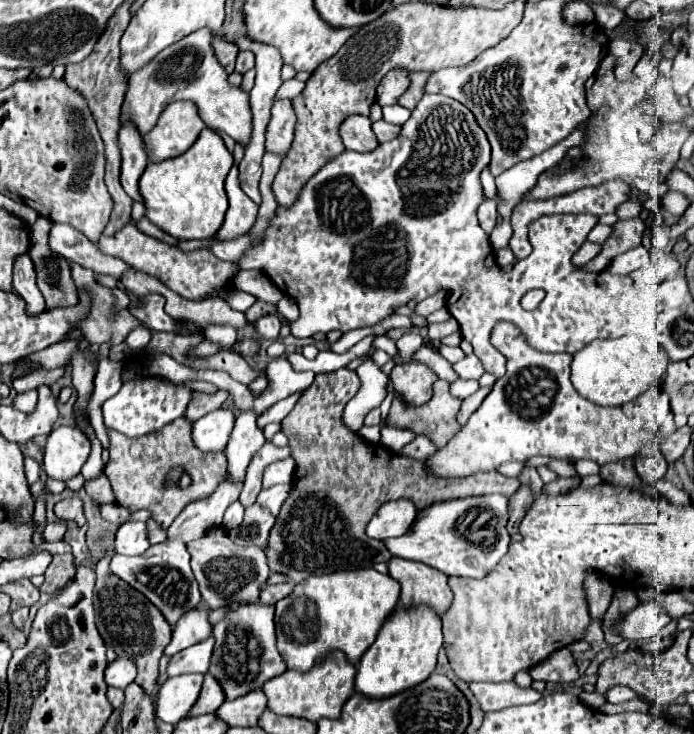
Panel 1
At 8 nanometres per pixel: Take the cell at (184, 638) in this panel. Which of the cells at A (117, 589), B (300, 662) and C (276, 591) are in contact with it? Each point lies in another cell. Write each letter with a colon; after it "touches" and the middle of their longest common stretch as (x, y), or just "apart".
A: touches (168, 642)
B: apart
C: apart

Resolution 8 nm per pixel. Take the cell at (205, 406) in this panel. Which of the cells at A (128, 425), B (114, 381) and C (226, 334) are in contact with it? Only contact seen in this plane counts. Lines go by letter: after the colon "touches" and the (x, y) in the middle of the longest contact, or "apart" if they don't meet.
A: touches (189, 403)
B: apart
C: apart

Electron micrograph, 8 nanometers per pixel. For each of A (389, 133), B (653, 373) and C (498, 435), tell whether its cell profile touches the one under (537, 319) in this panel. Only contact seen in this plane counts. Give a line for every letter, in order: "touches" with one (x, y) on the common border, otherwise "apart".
A: touches (392, 139)
B: touches (597, 339)
C: touches (527, 342)

